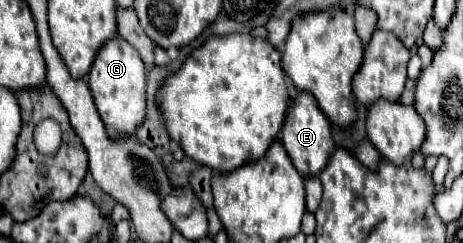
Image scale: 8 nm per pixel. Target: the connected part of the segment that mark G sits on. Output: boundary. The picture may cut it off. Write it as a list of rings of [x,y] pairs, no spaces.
[[[120,35],[106,41],[94,57],[88,73],[88,85],[108,133],[114,133],[114,137],[120,133],[132,135],[144,119],[146,105],[146,67],[136,49],[132,49],[132,45],[128,45],[128,41],[124,41]]]

